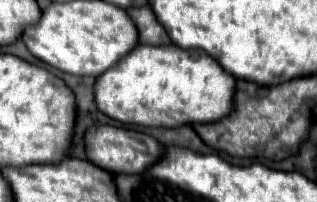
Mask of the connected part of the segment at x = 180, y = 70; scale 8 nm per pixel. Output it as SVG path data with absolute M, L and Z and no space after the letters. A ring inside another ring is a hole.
M137 44L119 64L97 76L93 94L97 110L113 120L175 128L227 116L227 108L231 108L231 88L235 88L235 78L203 50L181 50L173 44Z

